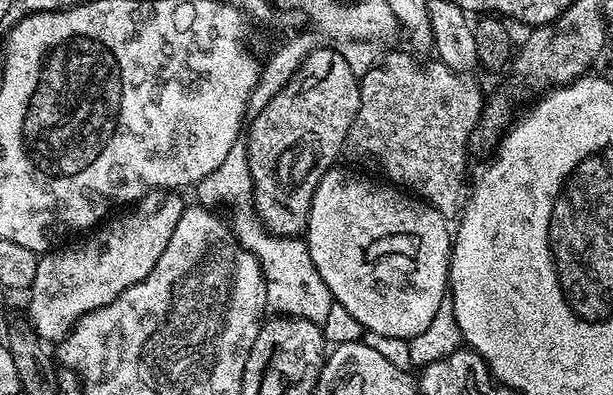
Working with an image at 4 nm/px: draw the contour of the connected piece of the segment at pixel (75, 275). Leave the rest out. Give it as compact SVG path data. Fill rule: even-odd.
M175 190L147 192L126 210L115 214L120 216L112 215L102 226L84 235L80 239L84 239L80 244L68 243L66 246L56 247L39 256L37 276L33 278L29 289L31 301L27 304L27 316L31 319L30 327L37 333L40 340L44 342L62 340L80 316L113 302L113 298L117 298L129 286L141 282L141 278L151 273L153 266L157 266L157 258L165 254L165 246L169 246L169 238L173 238L173 230L177 230L177 222L181 222L185 201L179 196L182 195Z

